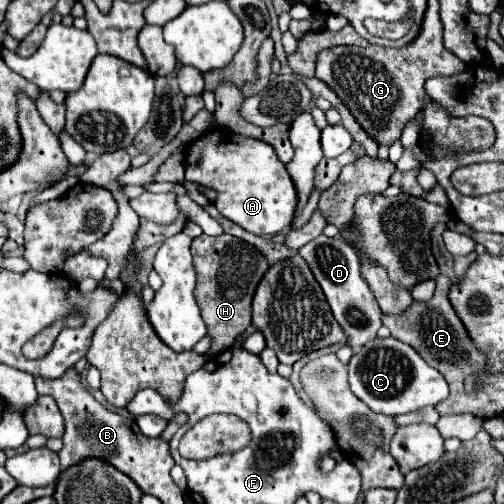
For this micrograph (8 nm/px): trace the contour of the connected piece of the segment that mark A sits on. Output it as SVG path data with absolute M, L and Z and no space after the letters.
M214 130L220 132L222 138L198 138L194 142L190 142L188 146L192 146L186 152L186 176L190 182L200 184L204 188L212 188L216 192L216 200L214 206L218 208L218 212L222 216L226 216L228 220L232 220L234 224L242 226L244 230L252 232L252 234L278 234L290 228L292 216L294 216L294 208L296 208L296 188L292 184L290 174L286 172L284 164L280 162L280 158L276 156L276 150L270 144L264 144L264 140L256 140L252 136L240 136L240 134L226 134L222 130Z

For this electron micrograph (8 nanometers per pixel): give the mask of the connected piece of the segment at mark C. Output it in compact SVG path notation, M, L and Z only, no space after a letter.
M376 338L364 348L358 348L348 362L350 390L374 412L398 416L416 412L426 406L436 406L448 396L448 382L408 344L396 338Z

